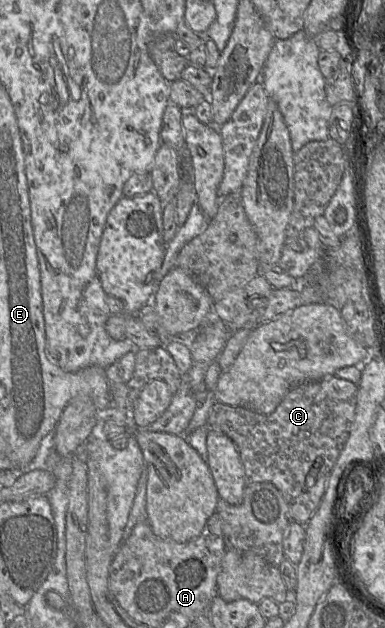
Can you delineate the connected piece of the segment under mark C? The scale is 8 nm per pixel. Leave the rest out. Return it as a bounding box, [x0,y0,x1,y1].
[207,375,357,525]

